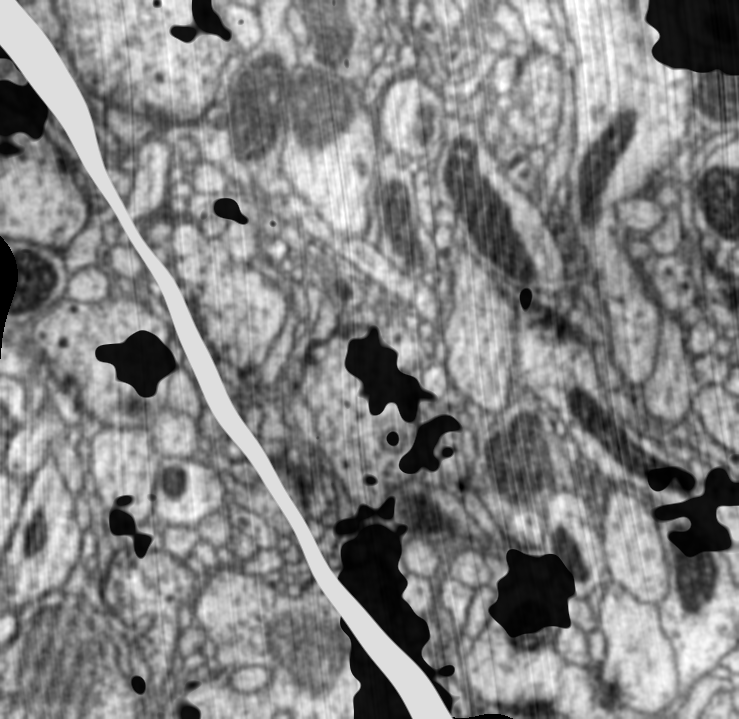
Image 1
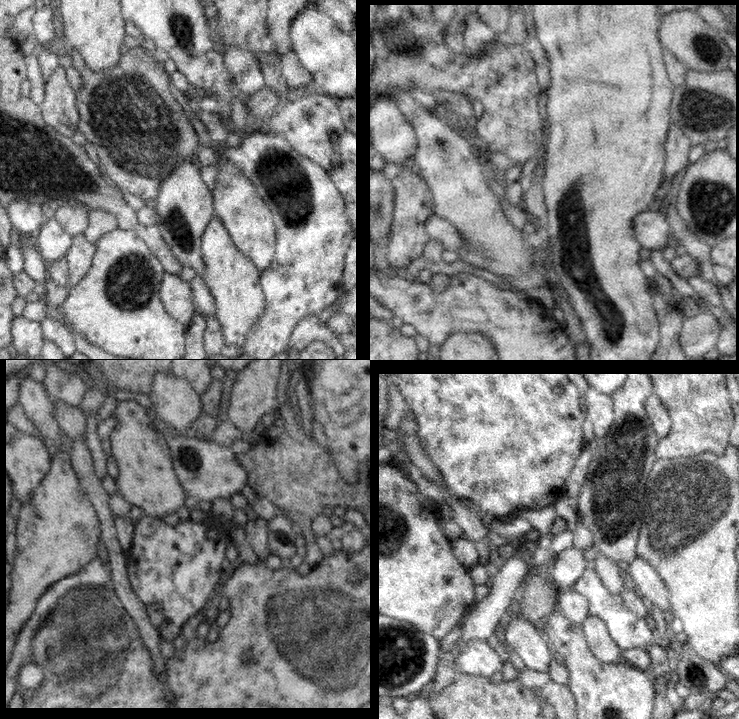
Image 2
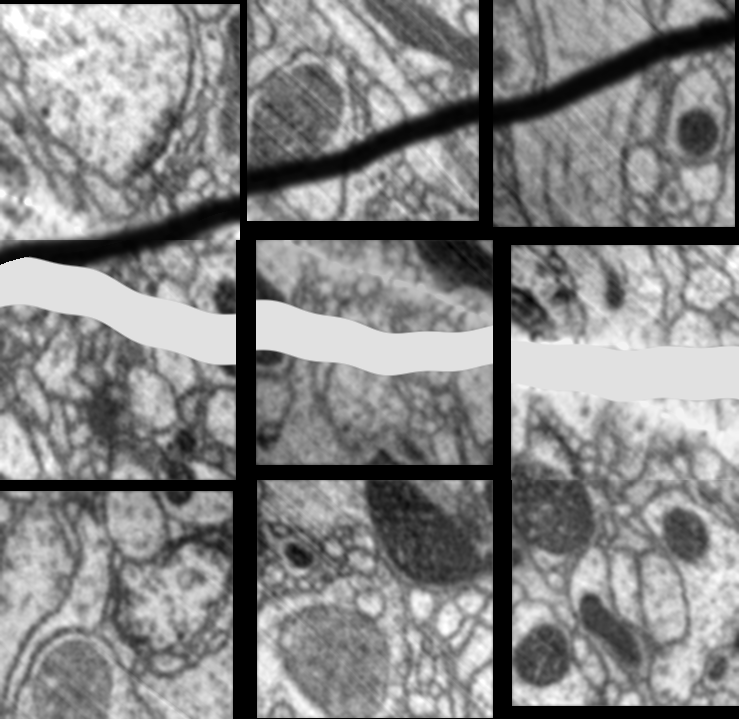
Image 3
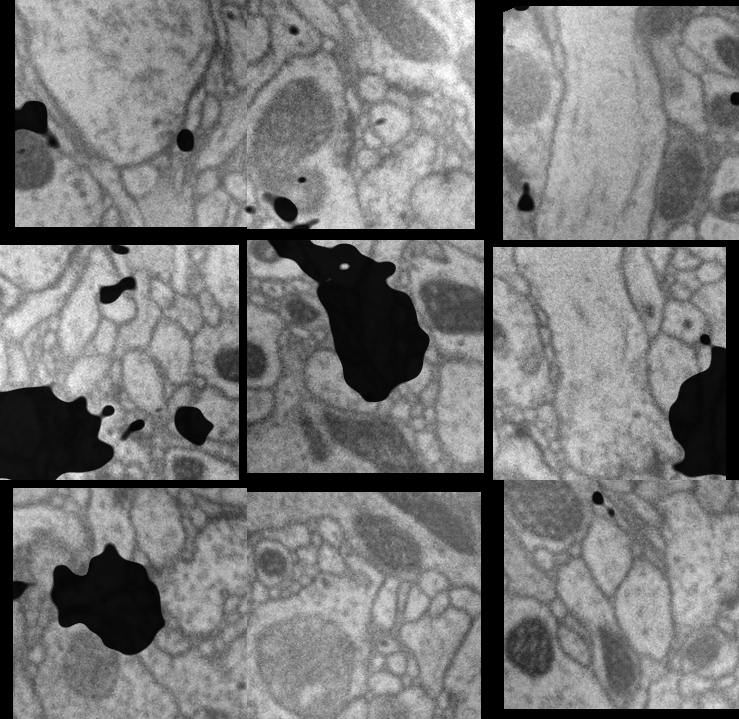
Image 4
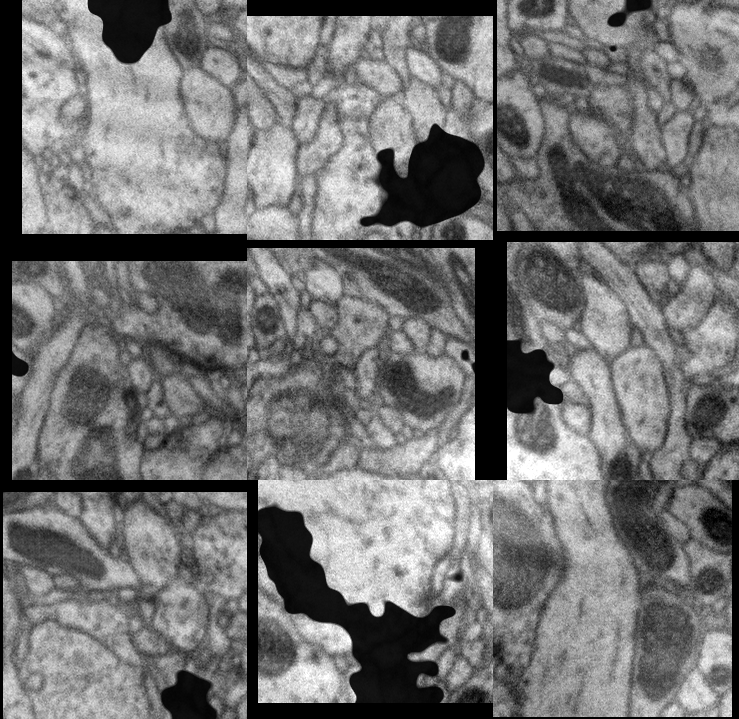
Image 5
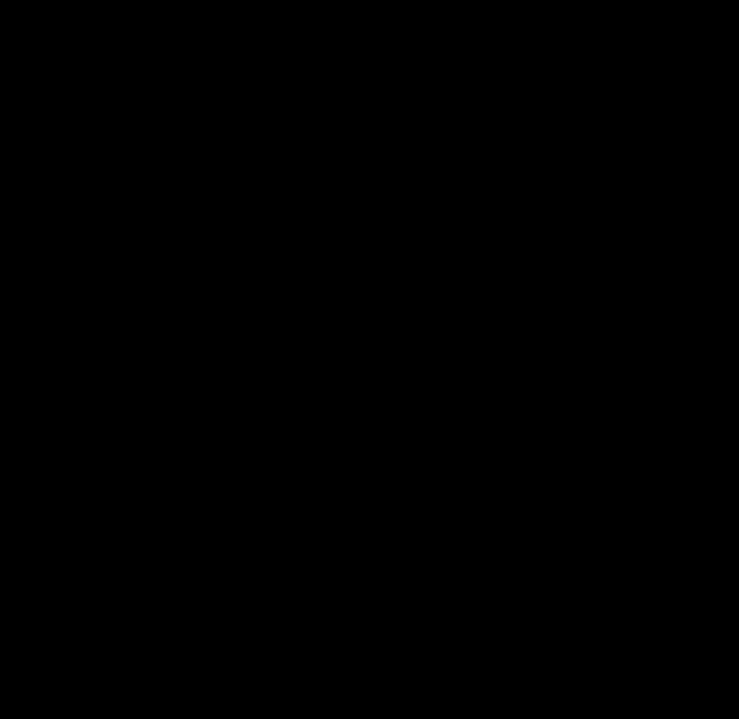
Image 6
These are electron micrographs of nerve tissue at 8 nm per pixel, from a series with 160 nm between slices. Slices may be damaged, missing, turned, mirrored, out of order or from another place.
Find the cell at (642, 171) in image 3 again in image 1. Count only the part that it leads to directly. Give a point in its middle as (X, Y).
(643, 215)

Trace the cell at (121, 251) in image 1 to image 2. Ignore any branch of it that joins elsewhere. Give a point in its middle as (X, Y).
(527, 642)

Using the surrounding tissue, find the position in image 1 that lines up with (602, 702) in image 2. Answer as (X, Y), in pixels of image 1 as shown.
(237, 321)

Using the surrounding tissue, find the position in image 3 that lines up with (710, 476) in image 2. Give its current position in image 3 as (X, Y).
(317, 83)

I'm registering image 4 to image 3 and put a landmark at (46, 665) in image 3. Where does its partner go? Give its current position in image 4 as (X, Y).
(66, 639)

